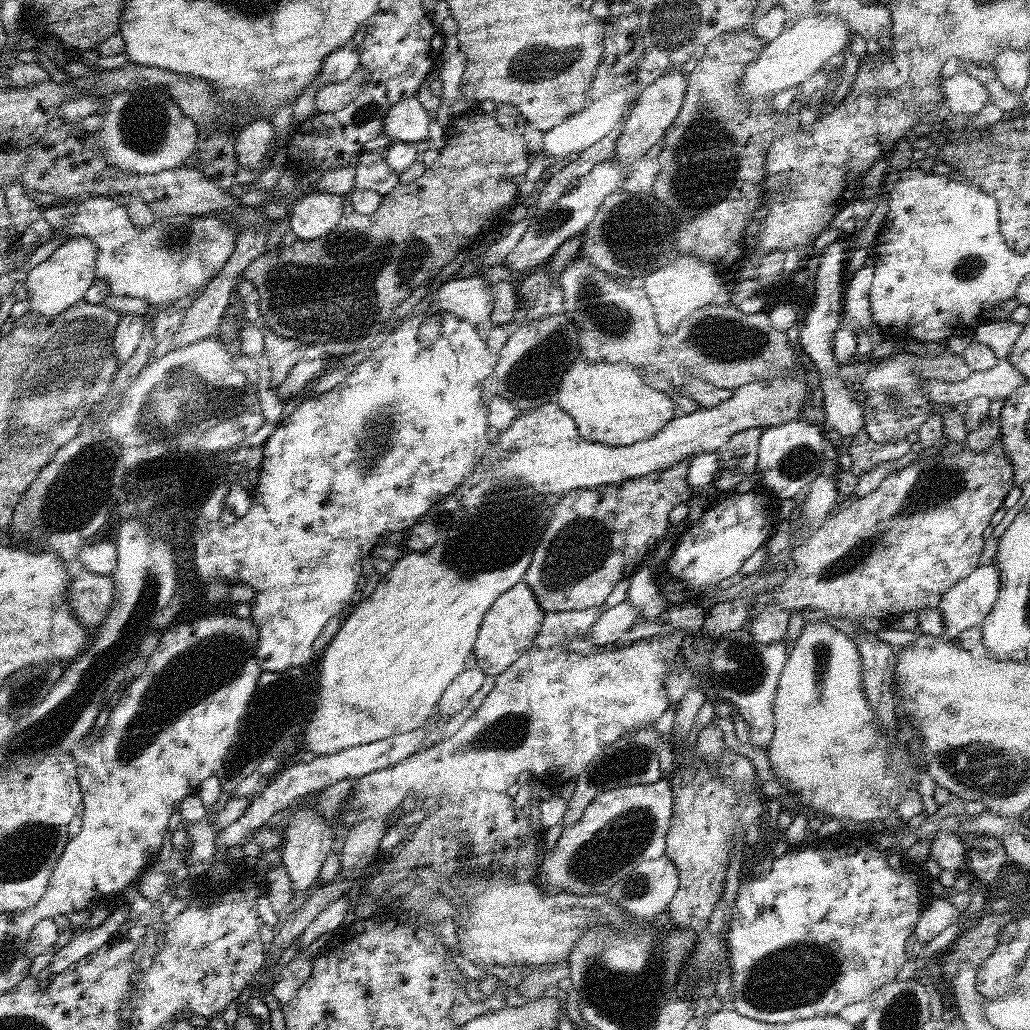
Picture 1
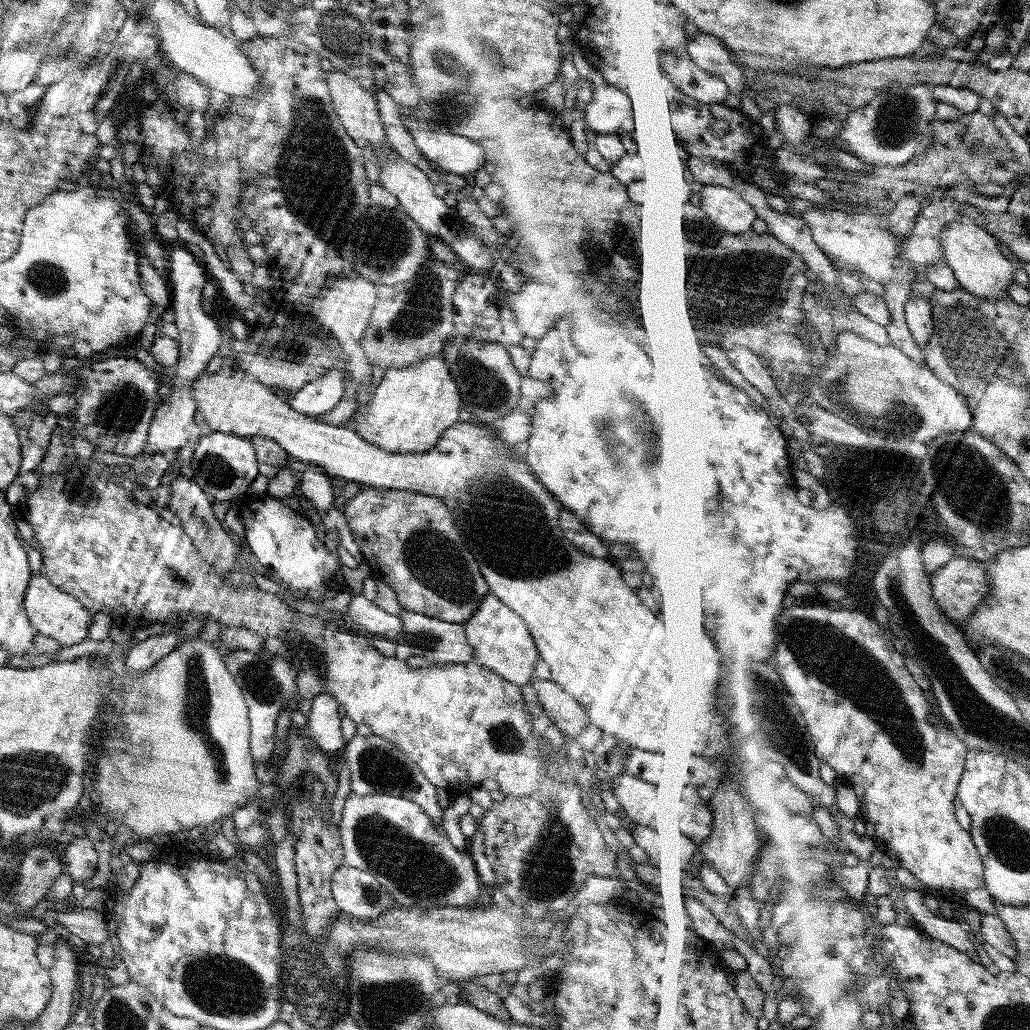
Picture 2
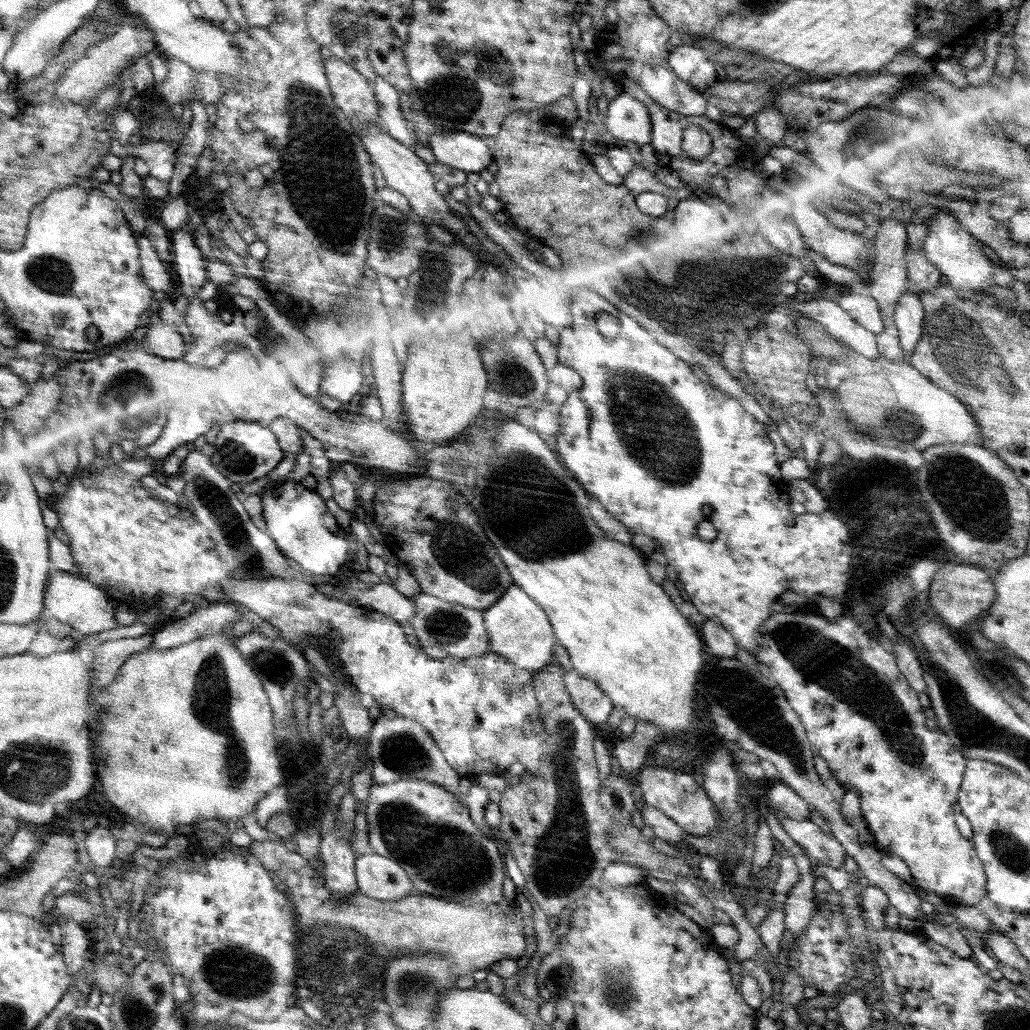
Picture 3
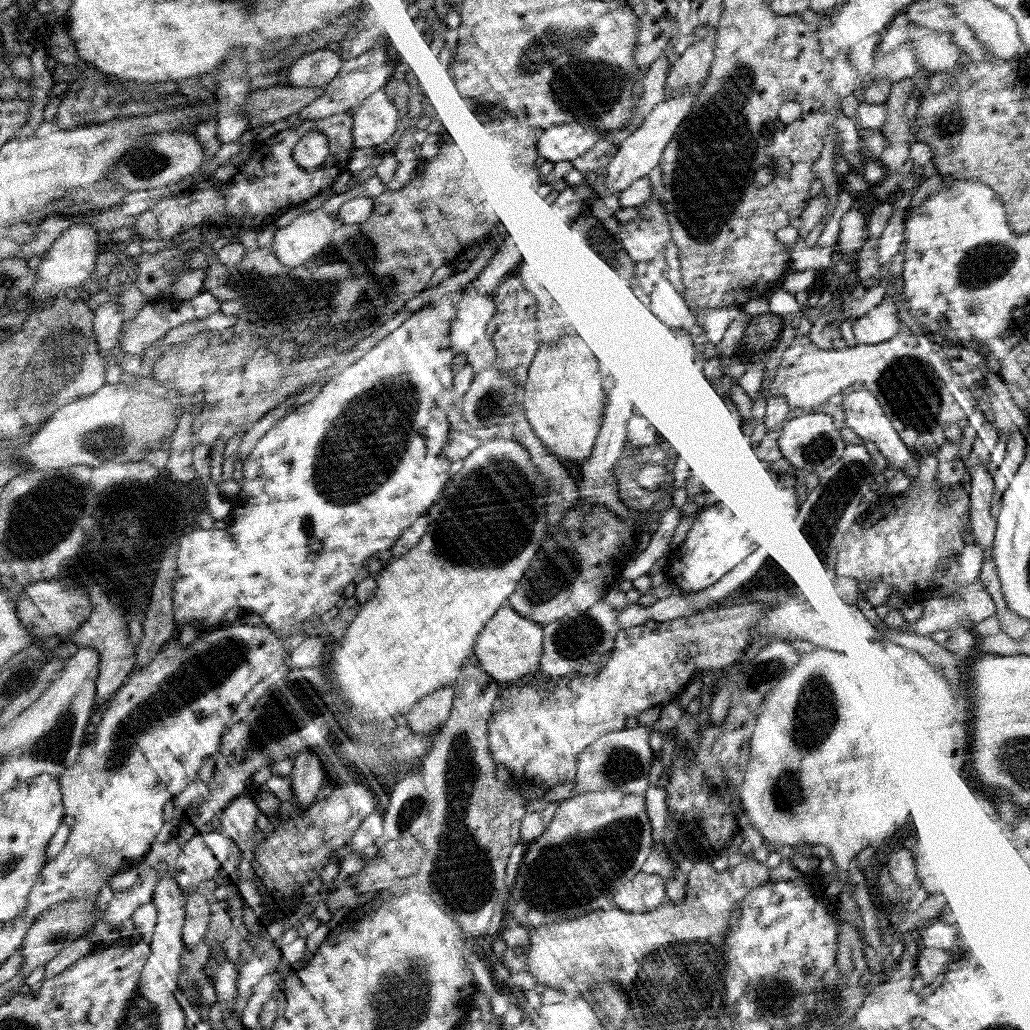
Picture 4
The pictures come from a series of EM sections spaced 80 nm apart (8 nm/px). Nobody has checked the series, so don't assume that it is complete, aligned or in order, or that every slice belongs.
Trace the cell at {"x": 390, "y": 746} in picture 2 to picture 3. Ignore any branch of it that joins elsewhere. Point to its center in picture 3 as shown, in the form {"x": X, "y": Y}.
{"x": 400, "y": 750}

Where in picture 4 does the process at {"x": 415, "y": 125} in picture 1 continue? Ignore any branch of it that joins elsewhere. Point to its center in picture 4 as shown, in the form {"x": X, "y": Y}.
{"x": 373, "y": 122}

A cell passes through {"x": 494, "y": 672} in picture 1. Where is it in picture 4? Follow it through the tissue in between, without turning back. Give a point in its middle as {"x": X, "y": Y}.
{"x": 510, "y": 647}

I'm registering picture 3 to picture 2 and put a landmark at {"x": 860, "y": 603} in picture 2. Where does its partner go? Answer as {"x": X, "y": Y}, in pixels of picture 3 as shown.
{"x": 855, "y": 609}

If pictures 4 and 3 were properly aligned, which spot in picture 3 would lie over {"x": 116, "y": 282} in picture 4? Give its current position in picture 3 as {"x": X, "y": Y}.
{"x": 899, "y": 264}

